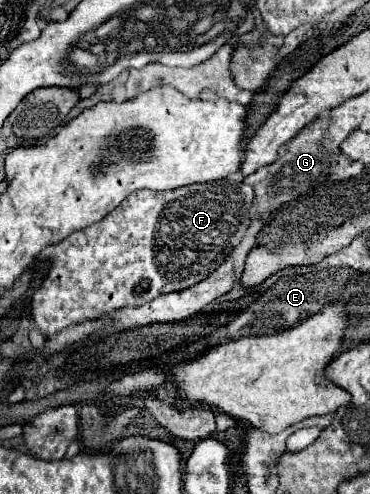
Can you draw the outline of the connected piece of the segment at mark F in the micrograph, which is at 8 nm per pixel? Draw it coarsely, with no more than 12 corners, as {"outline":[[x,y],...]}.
{"outline":[[227,179],[131,193],[49,247],[45,339],[209,277],[249,229]]}

